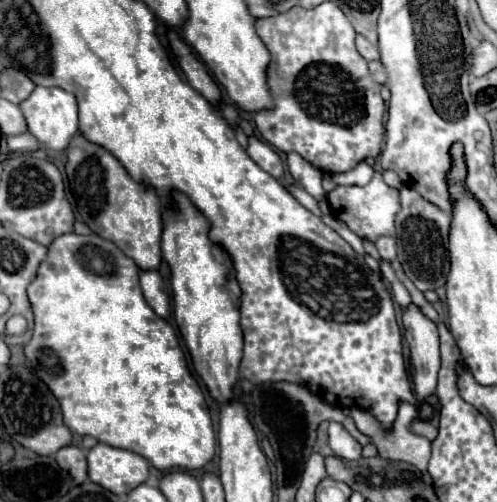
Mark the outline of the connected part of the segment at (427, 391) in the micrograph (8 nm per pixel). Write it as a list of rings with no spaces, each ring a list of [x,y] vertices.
[[[409,305],[403,311],[403,327],[411,361],[415,365],[415,393],[419,399],[431,397],[437,389],[437,373],[441,369],[437,327],[415,305]]]

